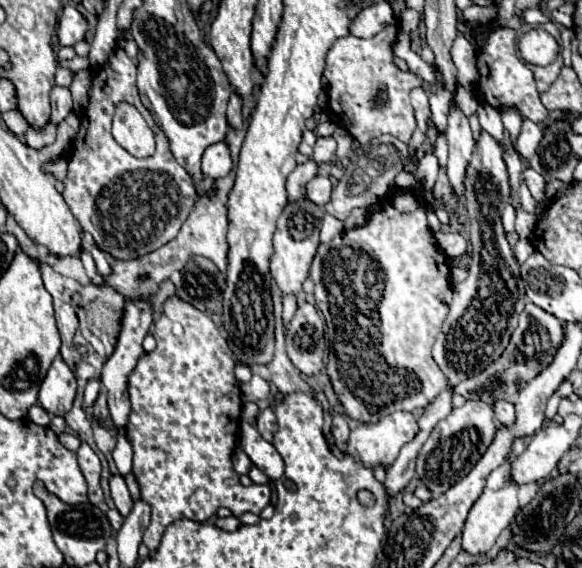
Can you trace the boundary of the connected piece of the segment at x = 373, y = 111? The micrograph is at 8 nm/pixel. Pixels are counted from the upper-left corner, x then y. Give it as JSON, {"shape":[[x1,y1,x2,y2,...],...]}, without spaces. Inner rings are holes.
{"shape":[[392,21,382,33,360,39,342,37,334,43,326,57,324,77,328,79,328,105,340,119,344,129,362,141,372,141,384,133,398,139,410,139,416,129,414,109,410,103,410,91,414,87,424,87,422,77,412,71,400,71,394,63,392,45,396,41,398,23]]}

